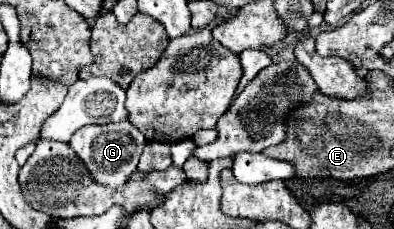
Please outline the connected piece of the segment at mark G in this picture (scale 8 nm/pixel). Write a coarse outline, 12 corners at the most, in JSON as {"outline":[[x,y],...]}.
{"outline":[[128,121],[78,129],[70,147],[94,181],[122,189],[144,135]]}

